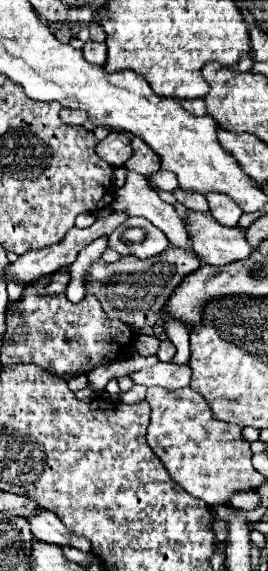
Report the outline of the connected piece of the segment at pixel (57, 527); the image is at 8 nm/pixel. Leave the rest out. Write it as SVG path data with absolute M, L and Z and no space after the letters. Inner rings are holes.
M38 509L32 515L26 517L26 521L30 523L30 529L34 533L36 539L44 541L44 543L52 543L52 545L70 545L76 547L83 553L91 552L91 544L84 537L76 537L72 533L66 531L66 527L60 523L58 515L50 509Z

